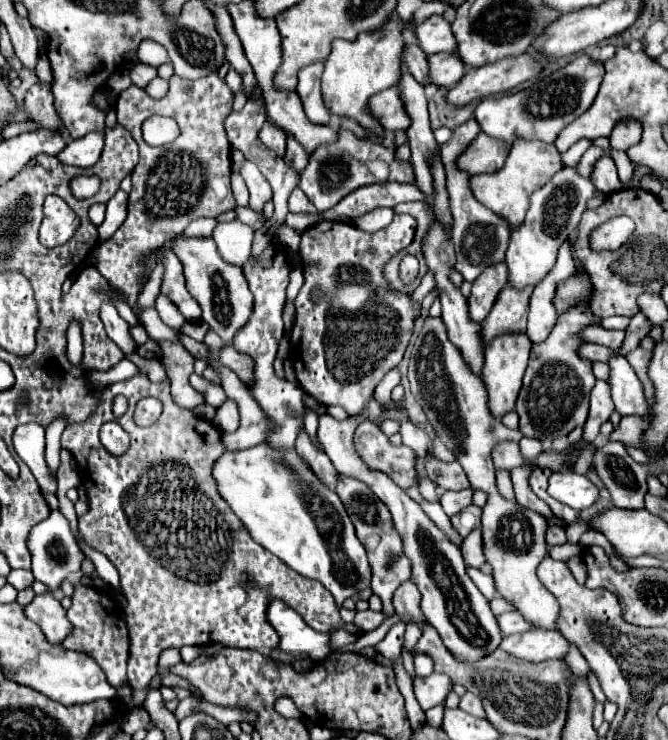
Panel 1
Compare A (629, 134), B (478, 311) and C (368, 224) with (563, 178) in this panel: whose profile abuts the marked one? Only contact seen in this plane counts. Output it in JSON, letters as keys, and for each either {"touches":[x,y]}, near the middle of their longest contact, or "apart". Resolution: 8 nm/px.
{"A":"apart","B":{"touches":[507,270]},"C":"apart"}

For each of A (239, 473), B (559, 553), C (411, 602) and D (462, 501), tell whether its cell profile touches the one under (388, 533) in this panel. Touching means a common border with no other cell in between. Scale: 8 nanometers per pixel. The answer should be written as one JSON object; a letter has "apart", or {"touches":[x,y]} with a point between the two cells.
{"A":{"touches":[356,535]},"B":"apart","C":{"touches":[393,594]},"D":"apart"}

